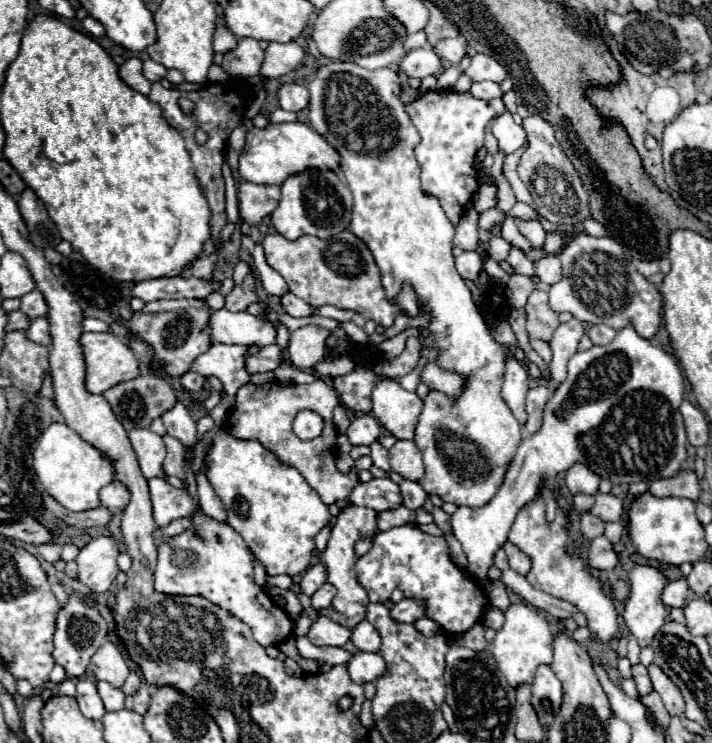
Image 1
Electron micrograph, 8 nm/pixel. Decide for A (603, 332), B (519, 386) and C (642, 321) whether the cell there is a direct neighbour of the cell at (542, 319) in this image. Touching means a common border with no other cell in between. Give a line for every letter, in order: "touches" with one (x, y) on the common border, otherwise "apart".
A: apart
B: apart
C: touches (549, 304)

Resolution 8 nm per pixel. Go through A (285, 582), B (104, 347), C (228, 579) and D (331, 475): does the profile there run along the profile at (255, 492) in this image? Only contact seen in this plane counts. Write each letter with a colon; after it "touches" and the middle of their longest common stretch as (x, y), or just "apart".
A: touches (282, 574)
B: apart
C: touches (243, 540)
D: touches (279, 460)

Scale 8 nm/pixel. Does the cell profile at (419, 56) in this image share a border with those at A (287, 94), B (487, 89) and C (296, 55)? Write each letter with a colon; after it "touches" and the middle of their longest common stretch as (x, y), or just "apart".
A: apart
B: apart
C: apart

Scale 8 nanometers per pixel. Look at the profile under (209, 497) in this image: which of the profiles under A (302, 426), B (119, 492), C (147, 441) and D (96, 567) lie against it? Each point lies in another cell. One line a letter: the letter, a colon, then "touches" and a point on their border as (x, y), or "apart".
A: apart
B: apart
C: apart
D: apart

